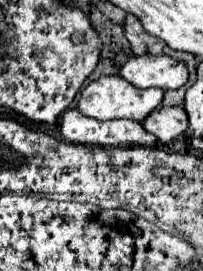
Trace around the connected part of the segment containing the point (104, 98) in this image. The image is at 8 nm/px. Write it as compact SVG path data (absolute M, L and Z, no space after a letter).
M106 75L106 77L100 77L100 79L96 79L84 87L80 101L78 101L78 109L86 117L94 117L98 121L130 119L142 123L150 115L150 111L154 111L162 103L162 95L164 95L162 89L156 89L156 87L136 89L134 85L130 85L120 75Z

